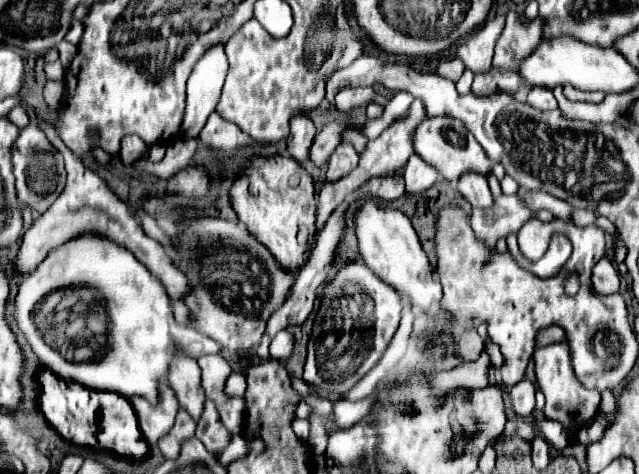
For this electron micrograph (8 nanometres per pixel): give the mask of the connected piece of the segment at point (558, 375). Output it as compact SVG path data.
M565 342L559 344L549 344L545 348L537 348L533 354L535 360L535 378L539 390L545 394L545 408L543 416L547 420L557 420L565 428L577 426L577 418L583 416L583 424L595 418L599 410L599 392L597 390L587 390L577 378L571 368L571 356L569 356L569 346Z

